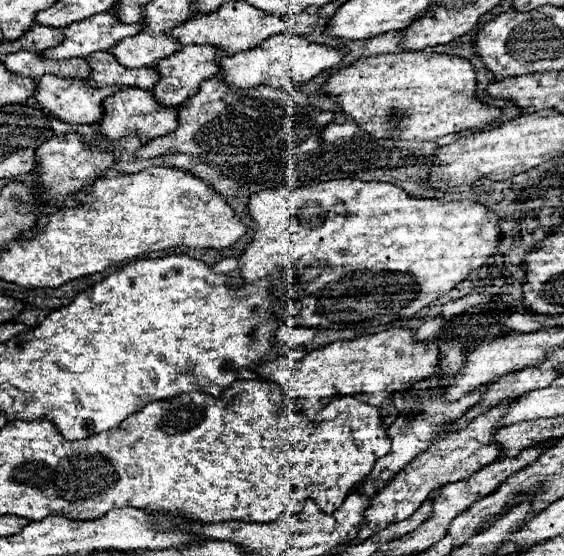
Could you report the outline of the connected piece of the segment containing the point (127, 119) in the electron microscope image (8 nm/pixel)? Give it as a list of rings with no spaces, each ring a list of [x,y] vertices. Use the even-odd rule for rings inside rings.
[[[124,86],[118,94],[110,96],[104,102],[104,120],[100,124],[102,124],[102,132],[112,140],[124,136],[126,132],[138,132],[140,138],[158,138],[178,128],[178,108],[160,104],[152,90]]]

